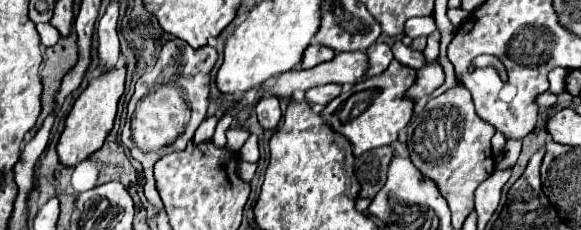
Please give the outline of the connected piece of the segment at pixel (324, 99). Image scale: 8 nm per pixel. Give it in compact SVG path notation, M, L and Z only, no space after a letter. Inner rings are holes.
M323 85L323 87L315 87L315 89L309 89L305 93L305 101L311 103L311 105L327 105L333 97L337 97L337 93L341 93L341 85Z

